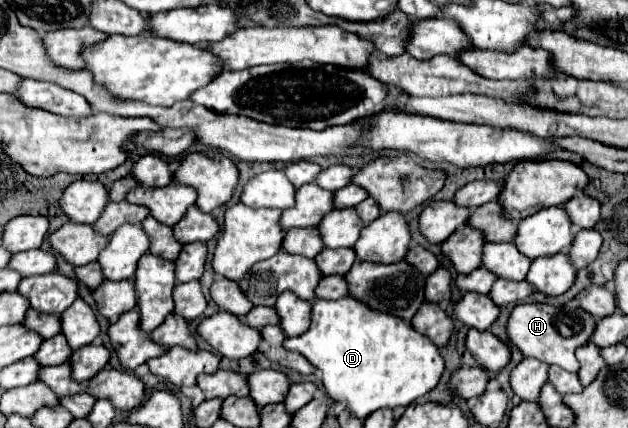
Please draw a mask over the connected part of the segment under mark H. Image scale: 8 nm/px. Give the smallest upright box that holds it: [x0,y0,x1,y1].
[507,302,597,372]

